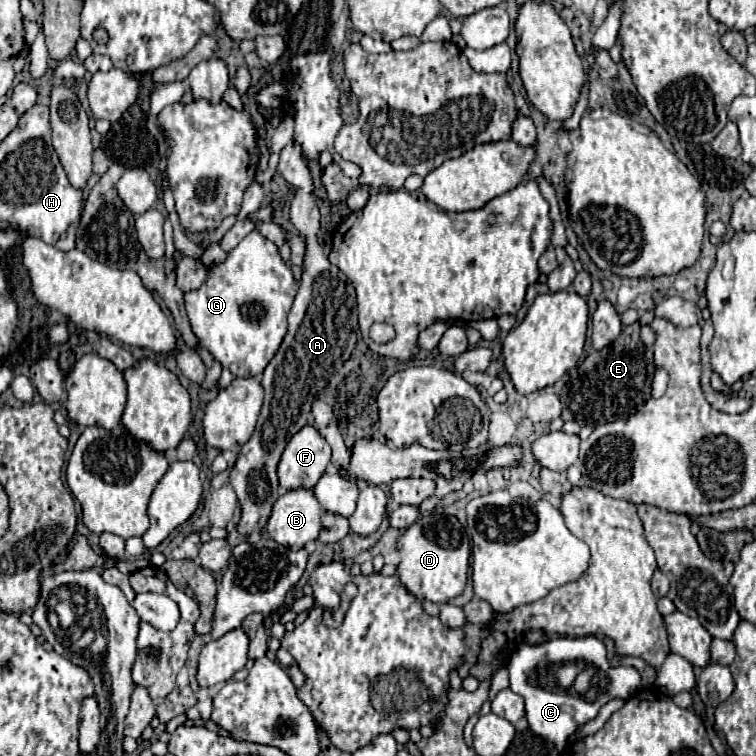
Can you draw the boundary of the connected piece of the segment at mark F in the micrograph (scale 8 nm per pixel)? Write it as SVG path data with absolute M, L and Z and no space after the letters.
M303 426L285 446L277 474L279 484L287 490L313 488L331 462L331 448L319 430Z

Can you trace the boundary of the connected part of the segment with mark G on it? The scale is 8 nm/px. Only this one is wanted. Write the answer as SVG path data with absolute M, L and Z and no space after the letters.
M257 230L249 232L221 264L209 268L209 276L201 288L185 292L185 308L195 336L201 346L211 352L211 356L229 368L235 376L259 376L263 374L269 360L275 356L283 336L287 334L287 314L291 310L293 298L297 294L297 280L289 264L281 258L279 248Z

